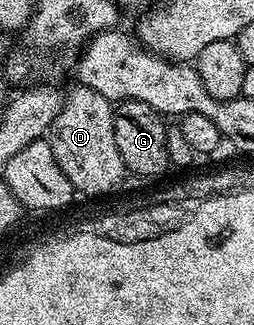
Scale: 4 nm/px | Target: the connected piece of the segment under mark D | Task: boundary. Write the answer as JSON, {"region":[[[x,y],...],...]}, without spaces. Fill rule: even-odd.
{"region":[[[76,86],[72,93],[63,97],[64,105],[54,118],[46,137],[49,146],[62,166],[62,174],[70,178],[77,193],[85,192],[88,196],[104,196],[112,192],[126,177],[122,154],[118,154],[118,142],[114,142],[113,101],[106,99],[98,90]]]}

